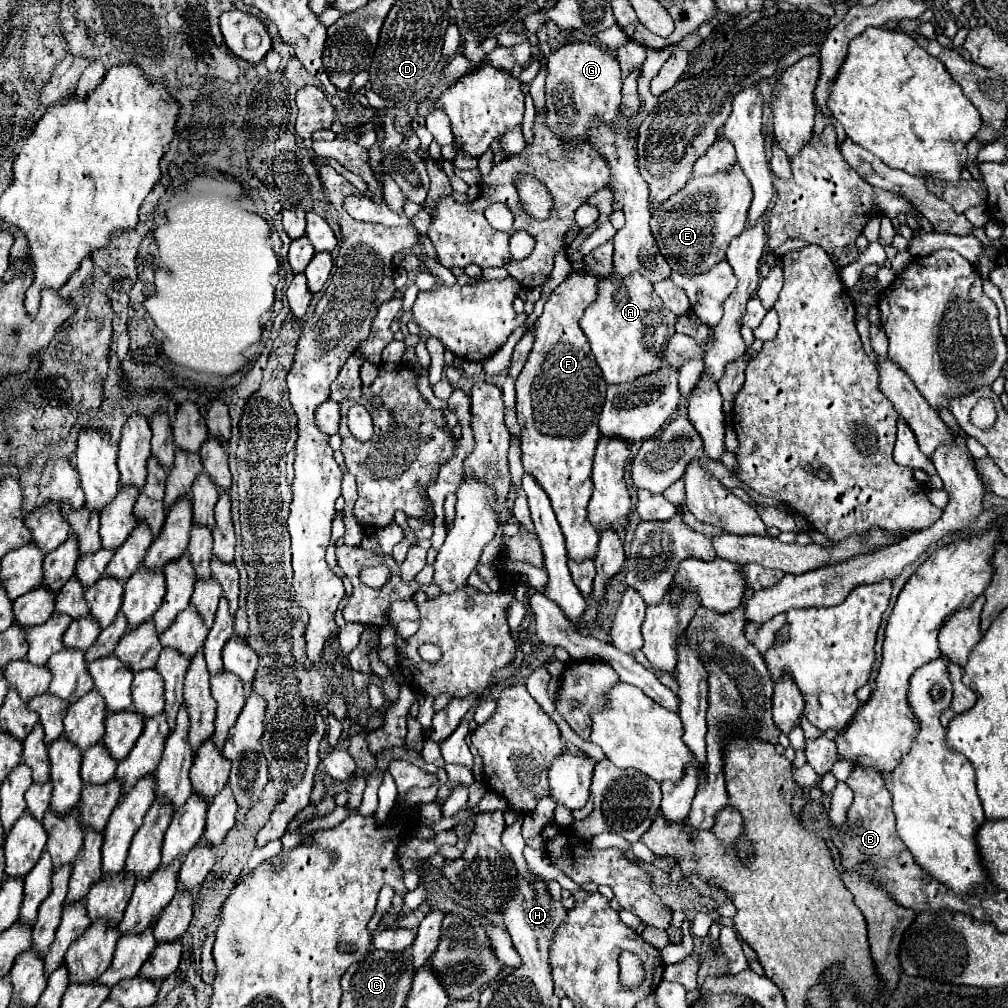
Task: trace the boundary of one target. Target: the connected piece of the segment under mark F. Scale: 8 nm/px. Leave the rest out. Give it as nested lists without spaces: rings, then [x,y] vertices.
[[[576,272],[568,276],[550,296],[542,316],[532,324],[534,346],[516,378],[516,410],[522,426],[522,464],[530,470],[548,494],[558,524],[566,538],[568,558],[574,562],[592,560],[598,552],[598,532],[586,520],[586,506],[592,496],[592,458],[600,438],[598,418],[606,398],[606,384],[580,330],[584,310],[596,300],[598,276]]]

